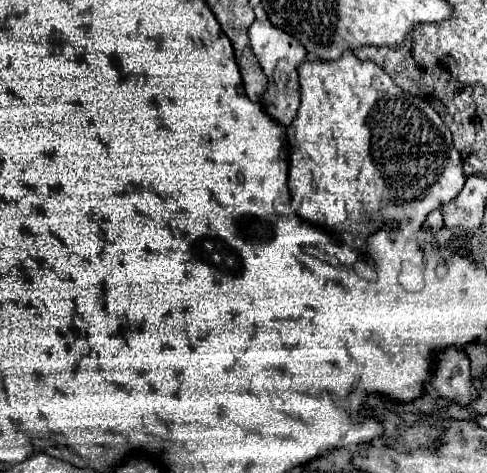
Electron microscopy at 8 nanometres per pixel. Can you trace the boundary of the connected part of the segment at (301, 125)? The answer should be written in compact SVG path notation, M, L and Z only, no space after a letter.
M346 50L338 60L316 60L316 62L304 60L298 66L298 84L300 84L300 108L298 108L296 118L292 120L292 124L286 130L288 146L290 146L290 172L288 172L288 186L290 186L290 196L292 196L290 214L298 214L302 220L306 220L310 224L328 228L342 242L350 244L352 248L360 248L360 246L366 246L366 238L374 230L384 228L386 222L392 222L392 226L396 226L400 220L408 218L410 220L408 232L416 232L424 224L424 220L430 212L438 210L442 204L456 198L460 194L460 190L464 188L466 174L462 168L464 166L462 156L454 148L452 134L446 128L446 124L442 122L442 118L438 116L438 112L426 100L412 96L410 92L404 92L400 86L396 86L392 82L392 78L382 68L378 68L372 60L358 60L352 50Z

